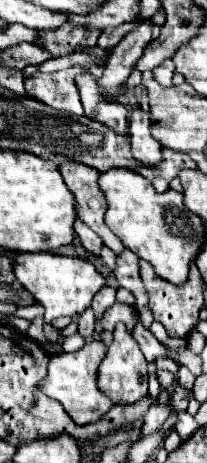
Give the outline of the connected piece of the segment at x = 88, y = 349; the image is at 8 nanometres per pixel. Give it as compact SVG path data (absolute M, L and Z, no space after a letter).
M91 342L91 344L85 344L83 348L79 348L77 352L55 354L49 362L49 374L41 382L41 388L49 398L59 400L63 404L65 412L73 418L75 424L83 426L83 424L97 422L113 406L111 400L107 400L107 396L103 396L103 392L99 392L99 388L97 388L97 370L99 370L99 364L105 354L107 354L107 346L103 342Z

